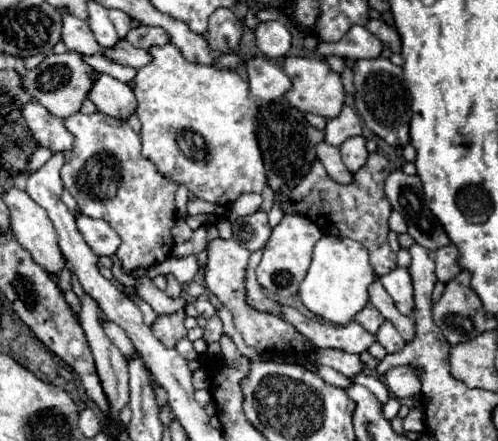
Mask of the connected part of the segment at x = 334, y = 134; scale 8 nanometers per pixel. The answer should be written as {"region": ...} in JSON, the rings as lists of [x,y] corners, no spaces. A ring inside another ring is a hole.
{"region":[[[344,105],[338,117],[328,119],[326,129],[324,129],[324,141],[330,145],[340,145],[344,143],[348,137],[360,135],[362,133],[362,123],[360,117],[356,115],[356,111],[350,105]]]}

